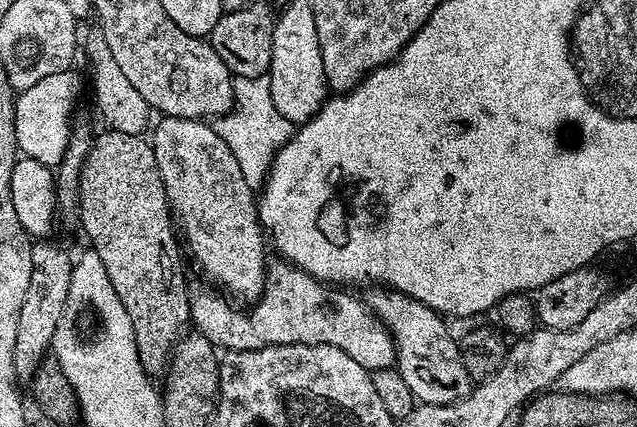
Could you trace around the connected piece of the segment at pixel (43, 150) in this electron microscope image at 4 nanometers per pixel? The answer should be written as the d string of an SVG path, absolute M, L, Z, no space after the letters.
M74 72L50 73L38 85L30 85L30 89L16 95L16 145L23 158L42 161L53 169L62 161L74 122L72 110L80 95L80 79Z

